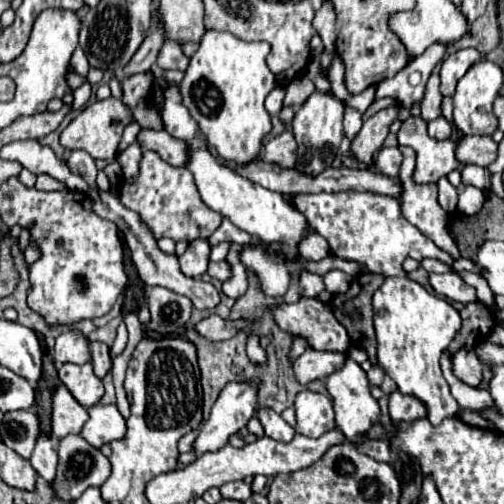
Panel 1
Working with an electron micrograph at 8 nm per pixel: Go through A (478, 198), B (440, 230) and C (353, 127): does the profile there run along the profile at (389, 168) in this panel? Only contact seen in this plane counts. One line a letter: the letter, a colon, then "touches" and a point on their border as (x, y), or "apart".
A: apart
B: touches (401, 162)
C: apart

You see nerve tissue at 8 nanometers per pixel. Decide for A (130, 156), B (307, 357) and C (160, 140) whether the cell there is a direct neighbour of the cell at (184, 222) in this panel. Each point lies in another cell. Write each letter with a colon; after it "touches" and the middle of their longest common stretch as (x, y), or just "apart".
A: touches (138, 167)
B: apart
C: touches (162, 158)

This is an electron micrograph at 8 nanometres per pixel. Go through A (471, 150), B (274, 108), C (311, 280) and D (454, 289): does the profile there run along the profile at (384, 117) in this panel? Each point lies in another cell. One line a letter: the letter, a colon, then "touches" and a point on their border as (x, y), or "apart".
A: apart
B: apart
C: apart
D: apart

